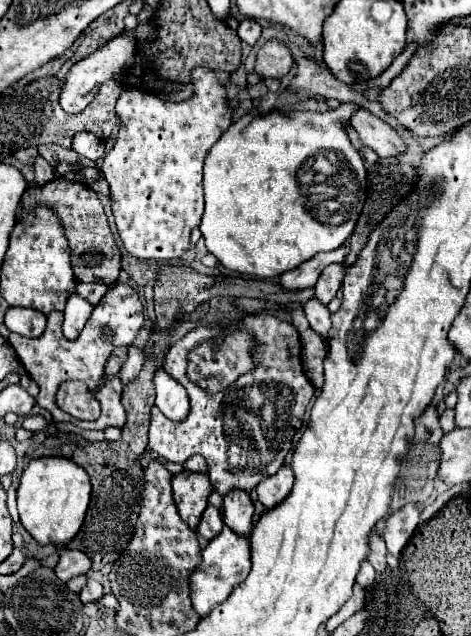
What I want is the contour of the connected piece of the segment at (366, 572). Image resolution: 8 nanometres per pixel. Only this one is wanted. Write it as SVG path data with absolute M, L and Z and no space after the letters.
M364 560L362 566L360 566L360 572L358 572L358 576L356 576L356 582L358 582L362 588L366 588L366 586L370 586L370 584L374 582L374 576L376 576L376 570Z

